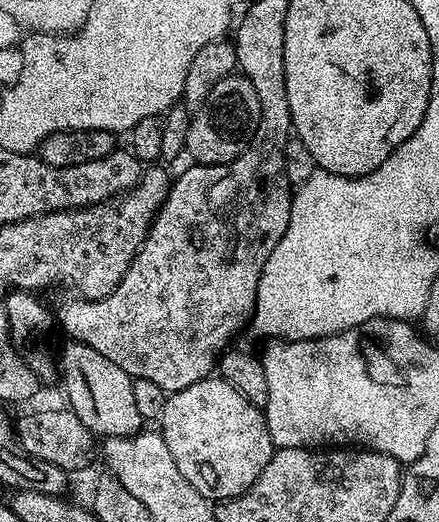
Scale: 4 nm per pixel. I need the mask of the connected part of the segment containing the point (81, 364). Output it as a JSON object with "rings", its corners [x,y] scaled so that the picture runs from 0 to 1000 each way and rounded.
{"rings":[[[148,653],[146,672],[132,678],[132,716],[146,724],[146,755],[155,761],[153,784],[164,785],[187,812],[210,826],[212,833],[237,839],[296,839],[321,830],[330,805],[314,797],[314,780],[305,768],[303,724],[269,697],[241,690],[214,667],[185,655]]]}

